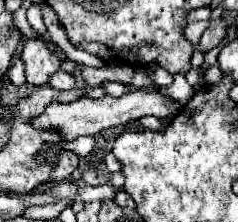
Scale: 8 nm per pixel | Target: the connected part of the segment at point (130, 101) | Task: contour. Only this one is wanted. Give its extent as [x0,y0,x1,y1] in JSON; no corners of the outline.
[34,88,180,140]

